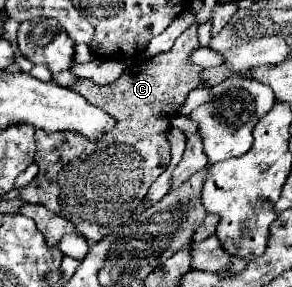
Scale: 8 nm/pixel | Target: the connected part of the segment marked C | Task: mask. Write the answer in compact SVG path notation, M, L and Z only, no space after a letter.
M191 25L187 31L183 31L177 39L171 51L159 53L153 59L145 59L129 69L125 73L109 83L109 85L95 85L93 81L79 79L71 85L75 93L81 93L91 105L101 107L105 113L109 113L115 119L115 127L99 137L99 141L87 141L81 133L71 131L59 131L59 133L47 133L43 129L35 131L35 163L39 165L39 173L35 181L27 189L19 191L19 197L25 203L39 203L45 205L55 215L71 221L77 231L87 241L101 241L103 237L111 235L115 227L125 223L131 213L137 209L137 205L143 201L147 189L151 183L167 169L171 159L171 145L165 139L165 131L171 127L169 121L177 113L177 107L187 99L189 91L193 91L199 85L199 73L201 67L189 65L189 55L199 47L197 41L197 25Z

